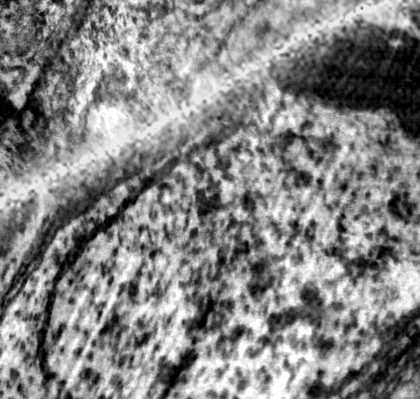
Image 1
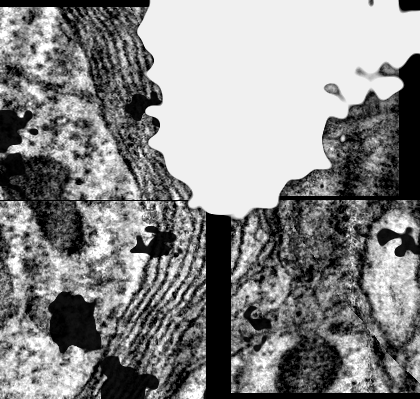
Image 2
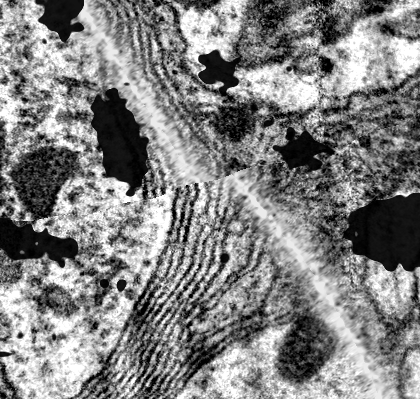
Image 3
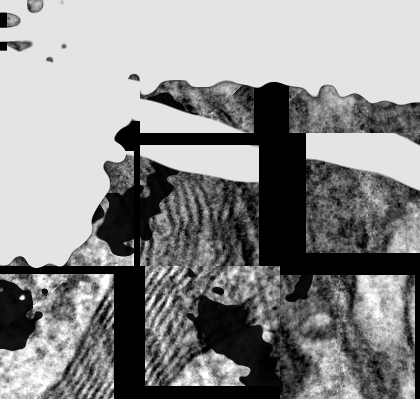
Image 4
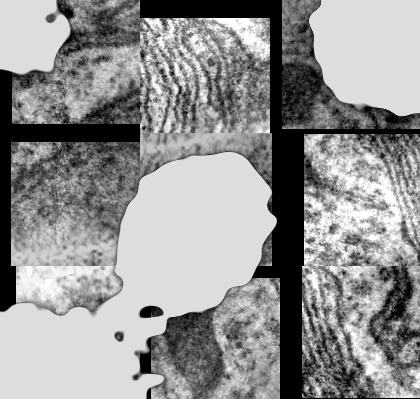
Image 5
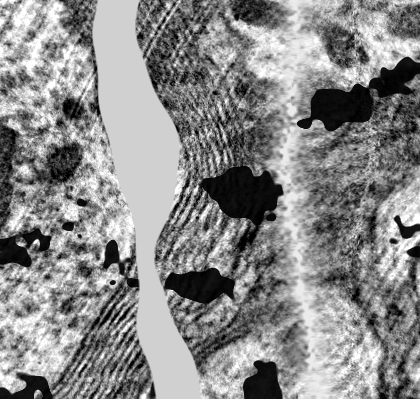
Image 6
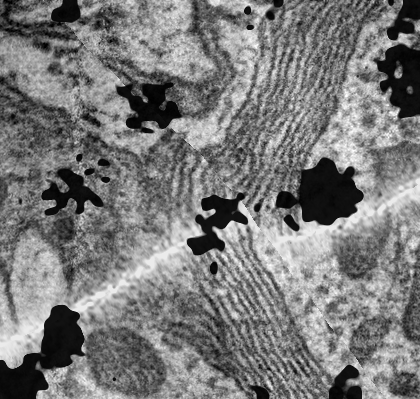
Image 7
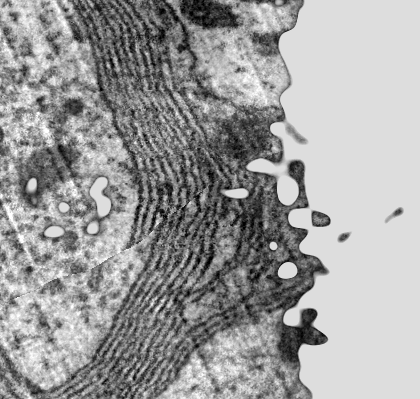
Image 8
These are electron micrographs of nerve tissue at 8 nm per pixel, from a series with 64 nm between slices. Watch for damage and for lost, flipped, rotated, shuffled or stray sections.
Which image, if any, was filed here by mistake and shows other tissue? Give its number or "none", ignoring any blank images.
1

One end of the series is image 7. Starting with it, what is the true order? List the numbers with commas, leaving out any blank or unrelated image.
7, 5, 2, 4, 3, 8, 6

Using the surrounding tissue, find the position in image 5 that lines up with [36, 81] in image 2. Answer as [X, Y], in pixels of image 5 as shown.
[341, 195]

